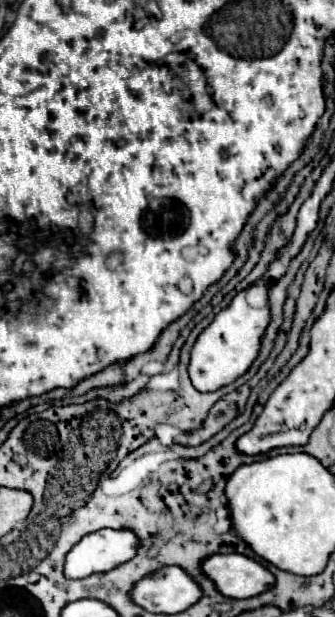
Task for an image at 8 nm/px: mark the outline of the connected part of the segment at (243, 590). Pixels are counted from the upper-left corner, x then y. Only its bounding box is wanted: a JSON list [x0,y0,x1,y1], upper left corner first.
[202,553,274,599]

